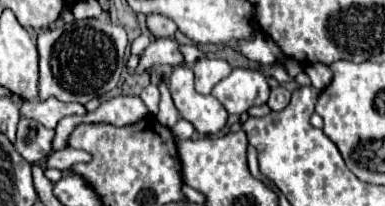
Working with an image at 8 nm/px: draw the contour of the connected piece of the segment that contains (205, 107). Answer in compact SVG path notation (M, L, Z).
M185 65L173 69L169 77L169 89L173 101L183 119L193 123L201 135L219 133L227 123L225 107L213 95L201 95L193 87L193 71Z

